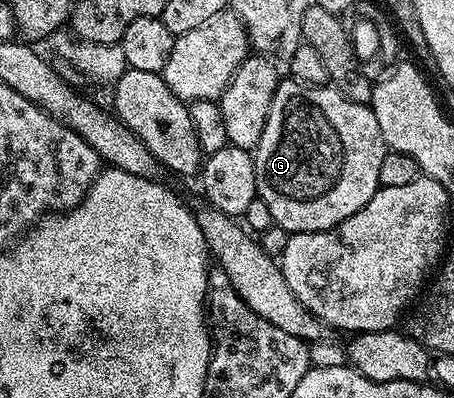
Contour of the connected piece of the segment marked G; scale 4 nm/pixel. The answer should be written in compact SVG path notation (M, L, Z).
M285 78L278 83L275 98L271 98L271 110L267 114L267 126L263 126L263 138L259 138L257 147L252 149L253 165L255 166L255 182L260 200L267 202L267 210L271 210L271 218L276 227L290 234L295 232L328 232L336 228L339 222L351 218L381 187L379 182L379 166L386 154L385 139L379 130L379 122L375 122L372 107L359 102L351 102L342 92L332 86L310 86L301 81Z

